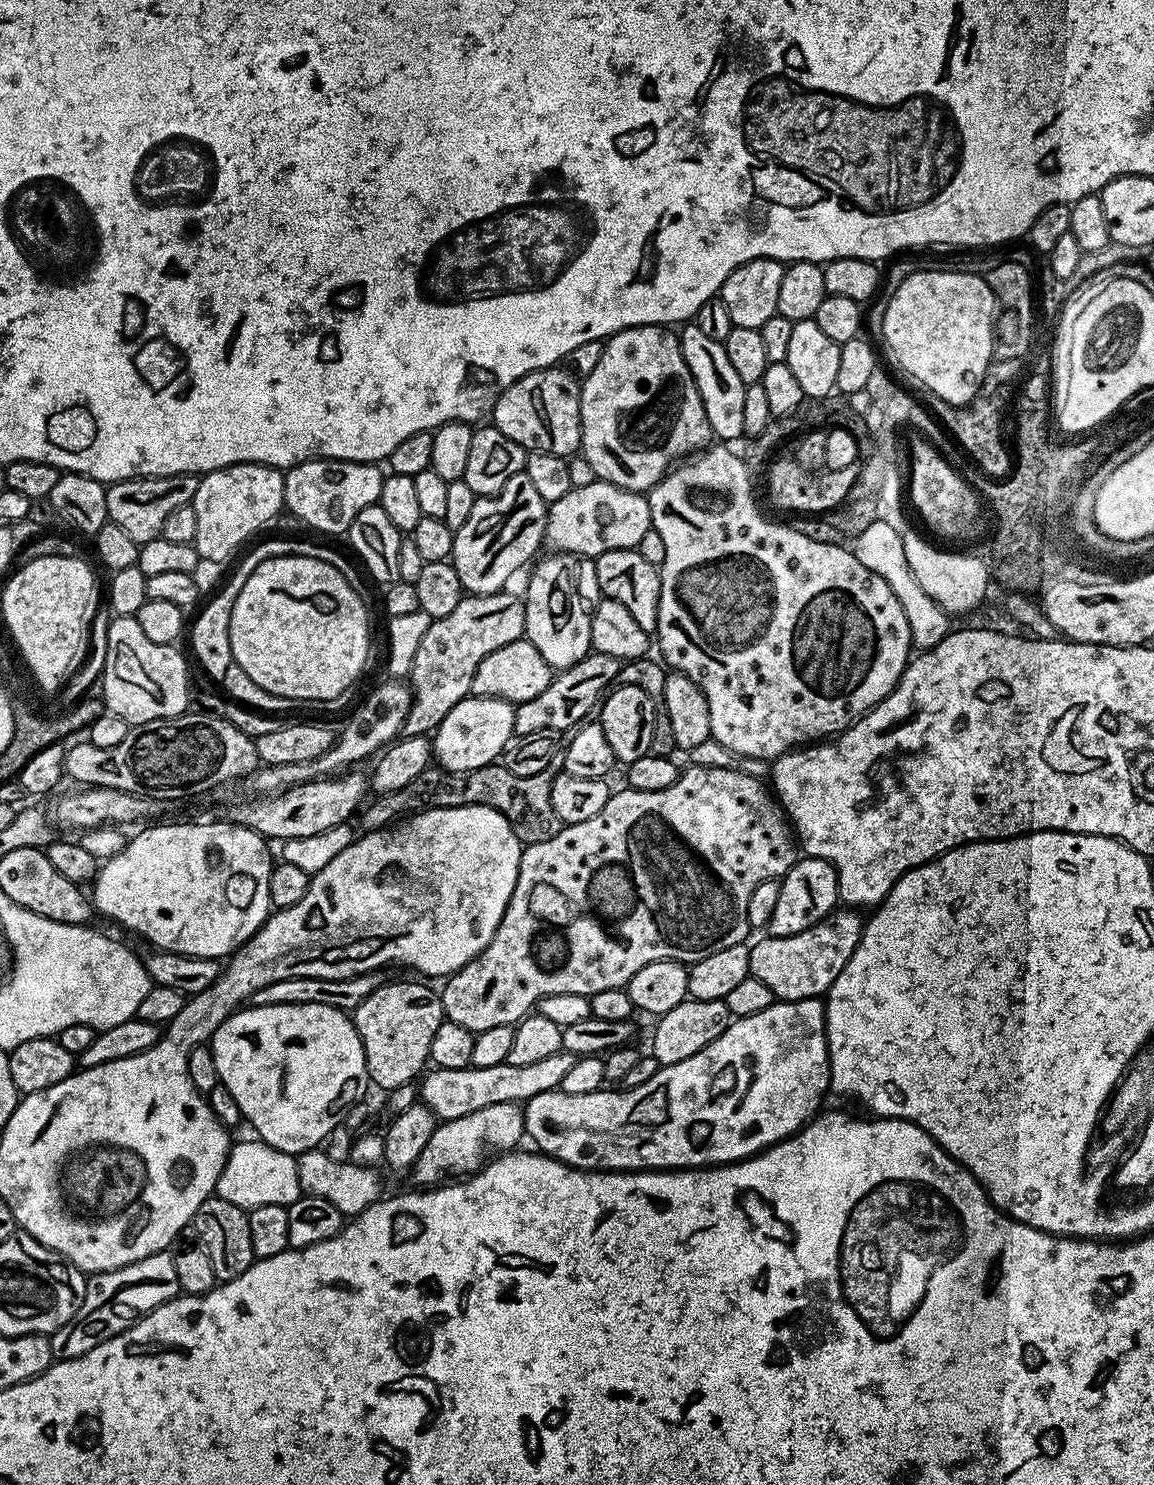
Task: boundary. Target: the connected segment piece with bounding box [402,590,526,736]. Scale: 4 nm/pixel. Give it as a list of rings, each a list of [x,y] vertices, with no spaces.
[[[508,590],[495,592],[493,596],[465,595],[450,614],[433,620],[414,654],[410,673],[412,705],[404,719],[403,735],[435,733],[442,718],[471,693],[478,662],[482,662],[486,654],[494,654],[501,646],[521,639],[525,622],[523,599],[519,595],[511,596]]]

